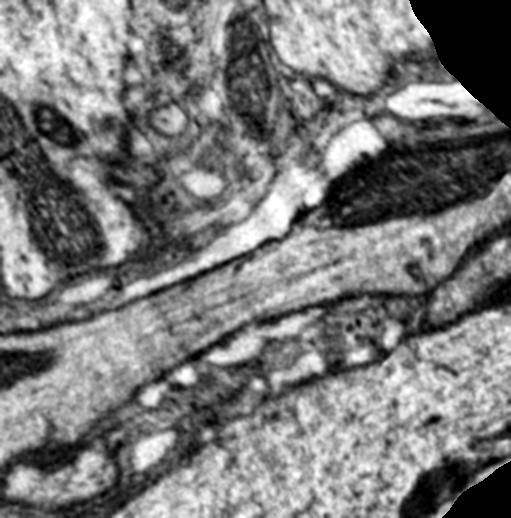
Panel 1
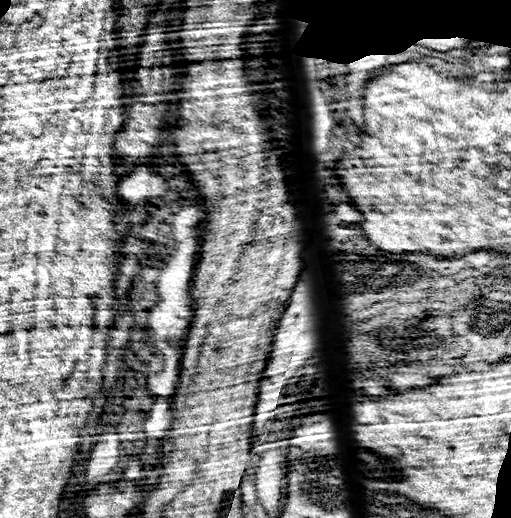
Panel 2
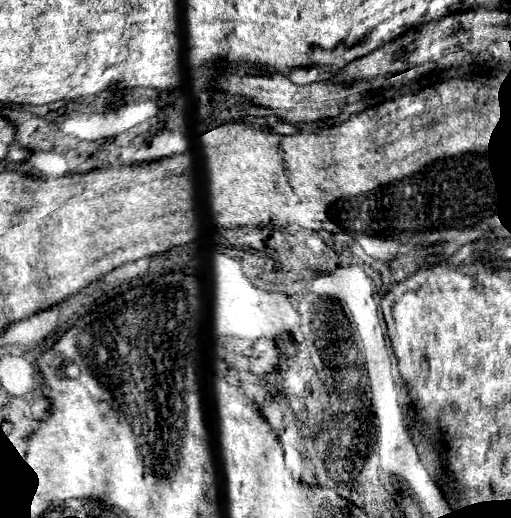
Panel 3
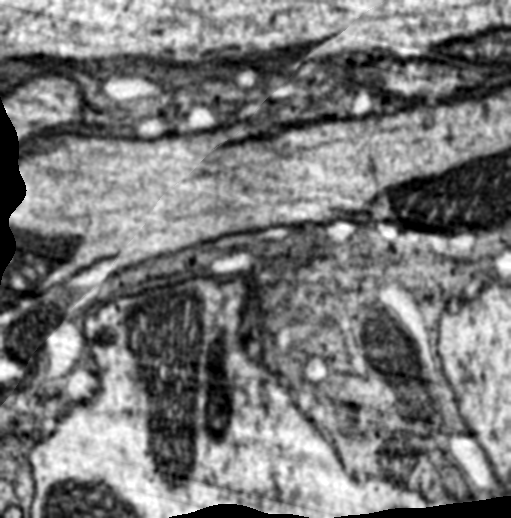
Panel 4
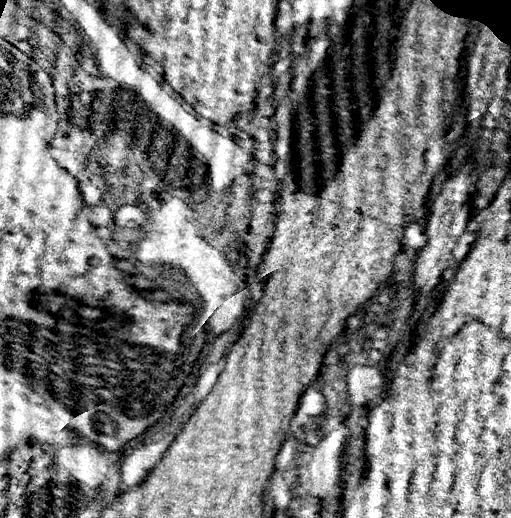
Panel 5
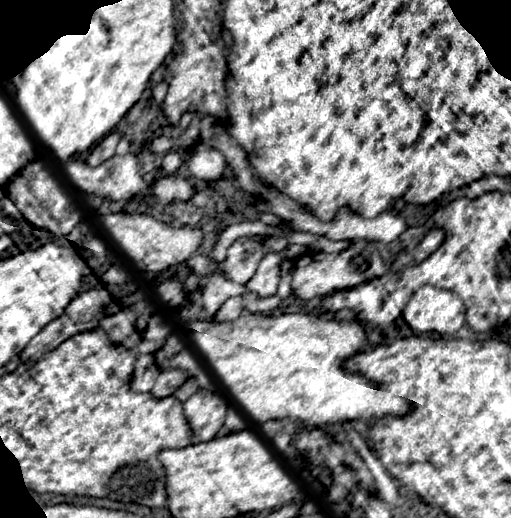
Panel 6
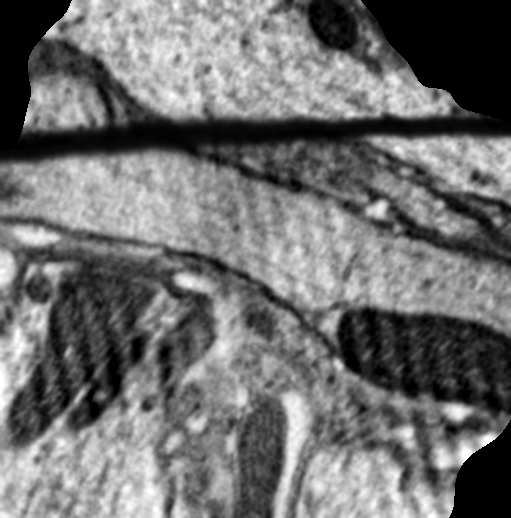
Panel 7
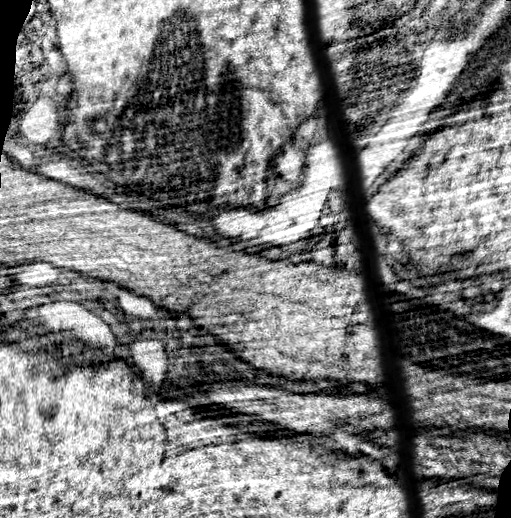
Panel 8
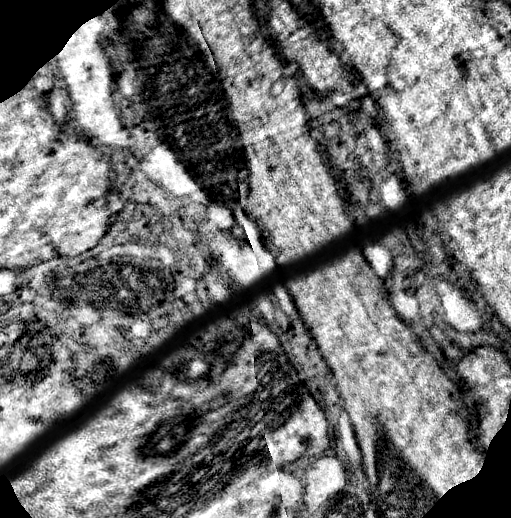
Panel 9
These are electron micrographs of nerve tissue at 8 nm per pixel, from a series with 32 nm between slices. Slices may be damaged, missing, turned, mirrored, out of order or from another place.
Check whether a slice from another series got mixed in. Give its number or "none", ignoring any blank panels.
6

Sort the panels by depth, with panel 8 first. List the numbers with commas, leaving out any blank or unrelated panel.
8, 3, 5, 7, 4, 9, 1, 2

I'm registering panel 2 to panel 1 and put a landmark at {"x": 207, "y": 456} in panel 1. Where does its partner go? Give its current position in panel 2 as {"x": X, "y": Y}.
{"x": 77, "y": 407}

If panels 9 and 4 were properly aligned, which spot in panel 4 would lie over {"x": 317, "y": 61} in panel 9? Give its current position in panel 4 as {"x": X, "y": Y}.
{"x": 420, "y": 76}

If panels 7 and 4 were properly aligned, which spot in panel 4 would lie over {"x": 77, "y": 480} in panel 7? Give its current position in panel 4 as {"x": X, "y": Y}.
{"x": 252, "y": 476}

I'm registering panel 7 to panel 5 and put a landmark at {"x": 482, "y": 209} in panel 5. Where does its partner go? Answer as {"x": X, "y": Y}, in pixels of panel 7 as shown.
{"x": 456, "y": 194}

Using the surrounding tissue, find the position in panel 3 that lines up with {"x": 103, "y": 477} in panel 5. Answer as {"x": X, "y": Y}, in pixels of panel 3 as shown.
{"x": 11, "y": 361}

